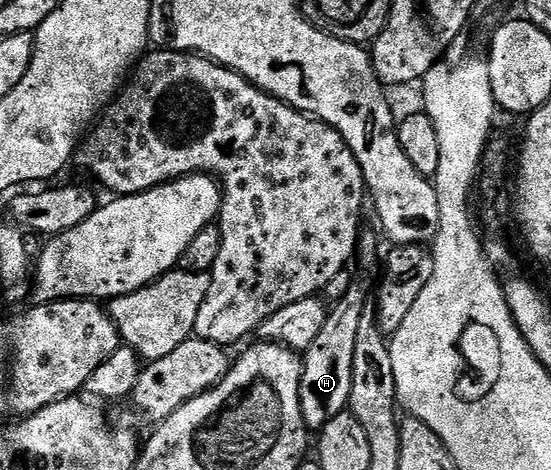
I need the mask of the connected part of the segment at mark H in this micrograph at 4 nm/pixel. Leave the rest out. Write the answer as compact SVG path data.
M353 282L346 294L342 294L342 298L335 301L327 309L328 317L326 317L321 330L318 333L313 344L302 352L302 363L300 365L300 405L302 406L302 418L304 424L310 430L319 430L326 426L326 422L330 422L330 418L334 418L337 414L345 411L348 407L348 399L350 398L350 378L354 378L354 345L358 338L358 325L362 322L362 314L370 307L370 290L360 282Z

